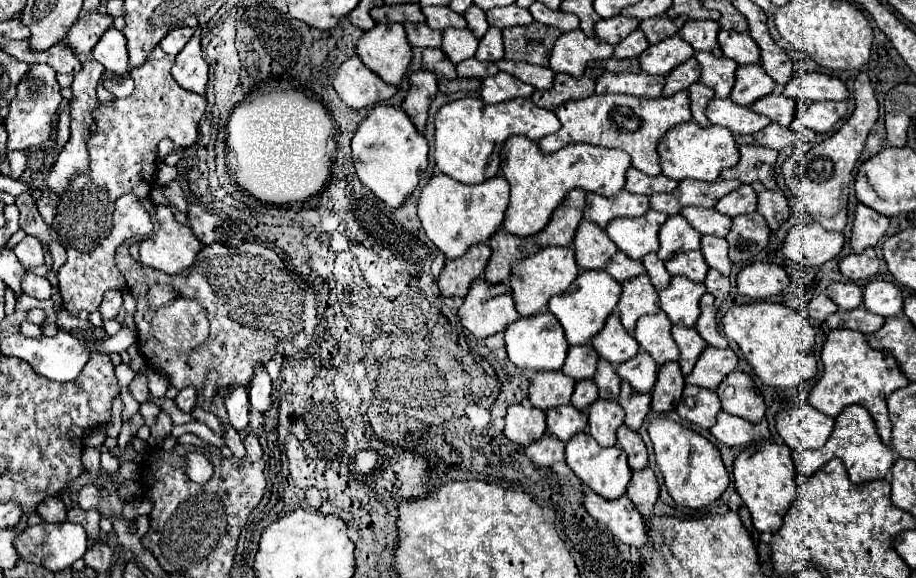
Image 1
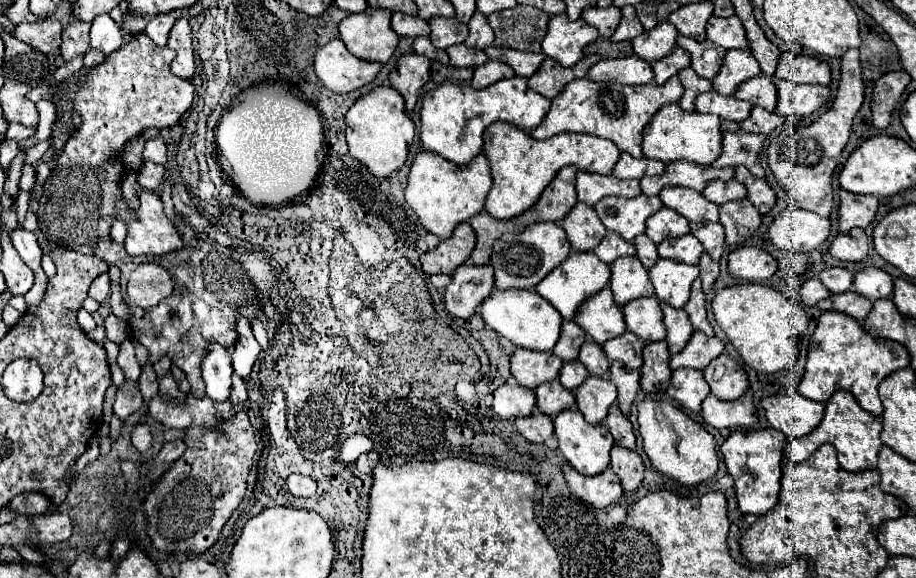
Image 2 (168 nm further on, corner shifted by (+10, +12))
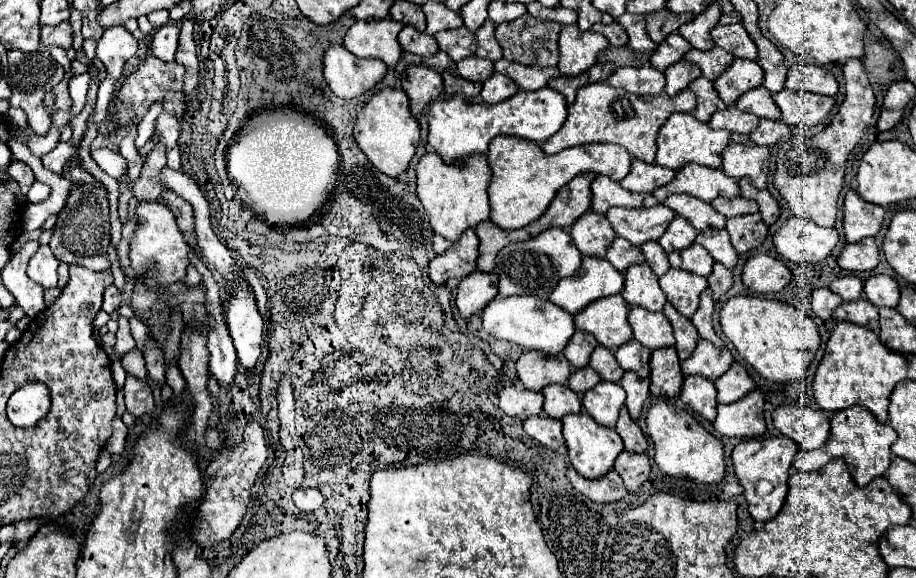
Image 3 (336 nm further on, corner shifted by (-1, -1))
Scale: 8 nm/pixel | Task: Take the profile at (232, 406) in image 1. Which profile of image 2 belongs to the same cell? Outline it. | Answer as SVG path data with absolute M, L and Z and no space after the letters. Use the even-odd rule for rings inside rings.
M207 343L207 353L201 359L201 377L207 385L207 395L213 401L227 401L231 391L231 355L219 343Z

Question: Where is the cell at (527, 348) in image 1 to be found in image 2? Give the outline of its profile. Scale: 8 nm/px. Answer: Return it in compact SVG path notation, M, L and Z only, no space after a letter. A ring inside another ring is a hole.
M533 289L491 291L491 295L481 303L481 317L485 325L495 329L501 337L509 339L515 347L525 347L533 351L551 351L559 339L559 331L563 323L559 311Z

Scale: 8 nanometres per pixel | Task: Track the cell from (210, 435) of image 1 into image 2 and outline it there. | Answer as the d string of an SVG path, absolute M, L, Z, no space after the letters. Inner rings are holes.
M125 379L123 387L117 389L117 397L115 397L115 405L113 405L115 415L121 421L125 421L131 413L141 409L141 405L143 405L143 397L141 397L141 391L139 391L139 383Z

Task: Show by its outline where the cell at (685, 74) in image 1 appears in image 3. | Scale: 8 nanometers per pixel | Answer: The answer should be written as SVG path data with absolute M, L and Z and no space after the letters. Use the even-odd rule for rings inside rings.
M682 58L682 60L678 60L676 64L672 64L672 66L664 72L664 76L666 76L664 92L666 92L668 96L674 96L676 92L688 88L688 84L690 84L692 80L696 80L698 76L702 76L702 72L700 72L700 68L698 68L694 62L688 62L688 60Z

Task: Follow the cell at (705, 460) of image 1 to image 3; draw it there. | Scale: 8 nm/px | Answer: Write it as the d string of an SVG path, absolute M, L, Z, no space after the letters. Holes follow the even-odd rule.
M658 402L648 410L646 430L654 442L654 460L664 474L672 478L690 478L698 484L716 484L724 480L726 462L722 442L706 432L702 424L694 420L688 412L678 410L666 402Z

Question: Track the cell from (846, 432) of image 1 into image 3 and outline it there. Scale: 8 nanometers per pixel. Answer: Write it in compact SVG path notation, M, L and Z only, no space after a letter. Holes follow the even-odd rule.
M850 406L846 410L836 412L832 416L830 424L832 424L832 430L830 430L830 436L824 442L824 446L820 446L816 450L798 450L796 452L796 456L794 456L796 470L814 472L814 470L824 468L824 464L828 464L832 458L844 458L850 468L850 474L858 486L866 486L870 480L884 476L884 472L892 460L890 446L896 440L896 432L890 424L878 424L874 420L874 414L862 406Z

